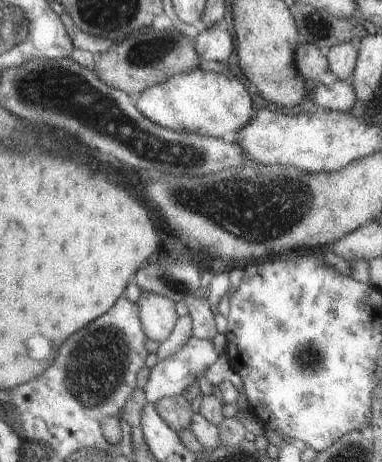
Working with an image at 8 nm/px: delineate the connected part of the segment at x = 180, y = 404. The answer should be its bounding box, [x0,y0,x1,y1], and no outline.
[154,394,195,432]

